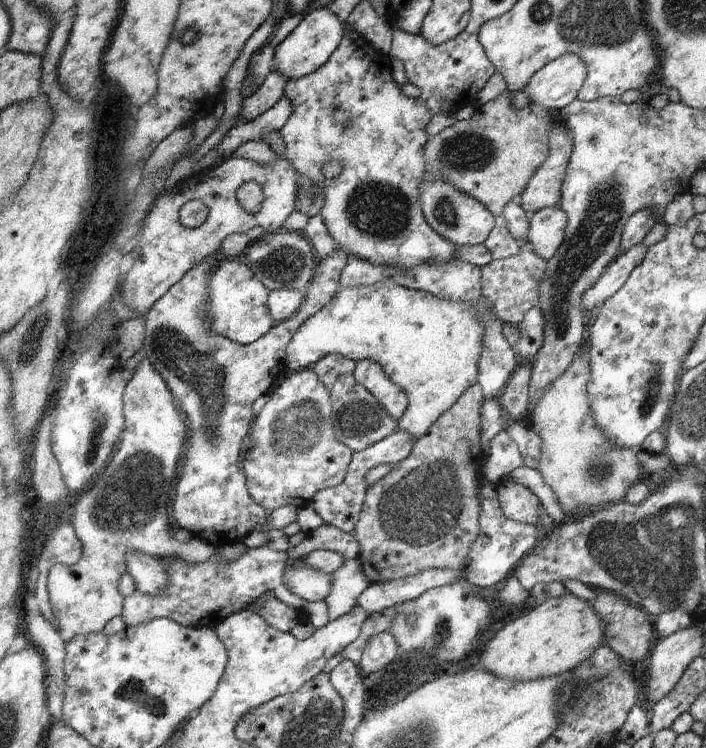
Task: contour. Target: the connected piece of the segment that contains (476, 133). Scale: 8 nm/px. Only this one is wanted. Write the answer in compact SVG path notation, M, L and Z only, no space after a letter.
M505 90L494 100L477 107L477 111L470 118L456 121L452 126L441 130L437 135L428 139L424 146L426 158L425 172L432 180L442 180L452 184L458 192L478 200L500 221L504 206L508 202L518 199L526 190L526 184L534 176L534 172L546 162L550 152L548 132L559 121L559 110L544 108L540 104L530 103L524 108L515 108L512 104L512 94Z

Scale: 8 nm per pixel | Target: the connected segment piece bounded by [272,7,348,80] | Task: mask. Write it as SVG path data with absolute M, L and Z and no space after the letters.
M311 8L304 14L294 30L276 48L274 52L274 67L272 71L284 74L288 80L298 80L318 70L332 56L344 34L344 26L340 19L328 8Z

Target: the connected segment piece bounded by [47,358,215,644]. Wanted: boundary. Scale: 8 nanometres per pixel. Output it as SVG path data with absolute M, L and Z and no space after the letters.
M146 358L134 368L132 378L125 386L123 413L124 428L120 433L121 439L114 454L88 490L80 494L74 515L71 516L71 524L76 530L76 536L82 542L84 550L82 558L74 565L54 565L47 574L47 591L52 614L58 622L58 634L64 644L74 640L76 636L98 634L112 618L122 616L125 598L118 590L118 582L120 576L126 573L126 562L124 562L126 554L144 552L159 561L164 558L180 558L188 564L200 564L206 562L206 559L215 552L210 542L197 539L184 544L177 542L173 537L172 527L168 525L168 502L170 502L170 494L174 494L172 488L176 484L178 462L182 460L184 450L187 449L189 428L186 428L185 416L175 404L166 382Z

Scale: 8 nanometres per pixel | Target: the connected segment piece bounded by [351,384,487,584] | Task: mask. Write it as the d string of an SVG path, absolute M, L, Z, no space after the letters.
M476 384L472 385L458 400L454 403L454 406L450 410L446 410L444 414L440 414L440 418L428 428L428 432L424 436L420 436L415 440L412 452L408 458L396 463L396 466L392 468L392 472L383 476L376 484L367 488L365 492L365 499L362 504L362 508L359 514L358 522L351 532L352 536L356 538L358 546L360 546L360 556L358 560L364 567L363 571L366 575L369 584L378 584L378 582L390 582L391 580L400 580L400 578L406 578L406 576L414 576L418 572L424 572L424 570L434 569L450 569L462 571L465 567L465 561L468 553L471 551L471 546L478 534L479 530L479 518L481 512L481 500L480 489L485 479L483 473L483 463L486 459L486 452L480 446L480 433L481 433L481 412L480 406L485 400L485 396L482 392L481 386Z

